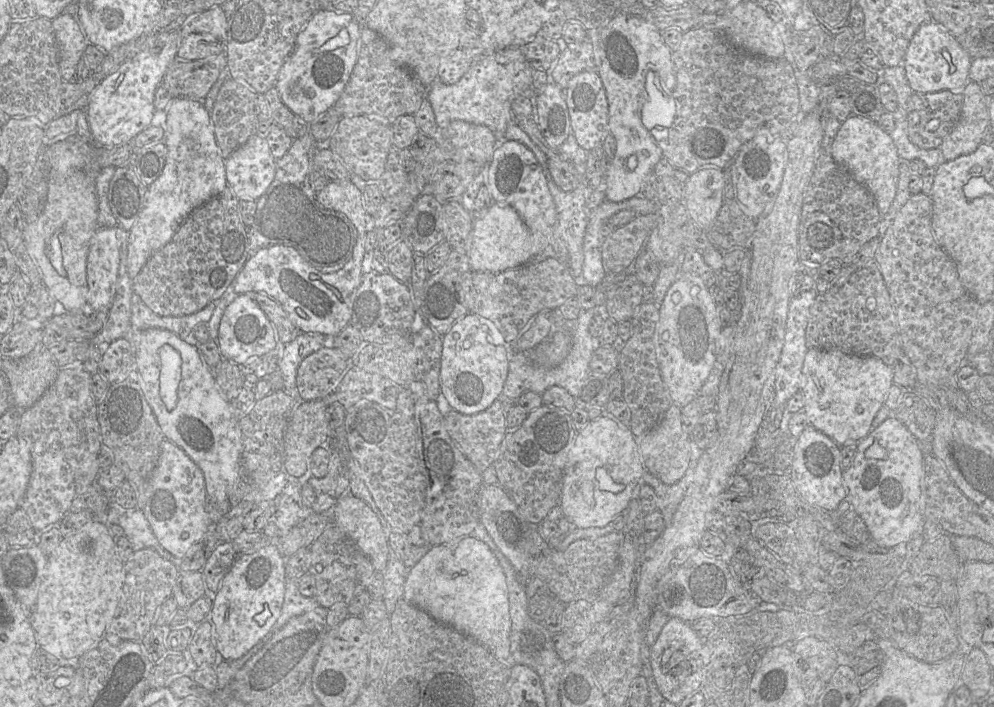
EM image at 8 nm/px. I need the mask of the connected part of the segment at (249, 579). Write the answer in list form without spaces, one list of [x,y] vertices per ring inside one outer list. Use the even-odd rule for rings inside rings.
[[[270,543],[252,554],[238,555],[222,579],[212,604],[212,621],[217,648],[224,660],[243,657],[275,625],[284,603],[286,558],[276,544]]]

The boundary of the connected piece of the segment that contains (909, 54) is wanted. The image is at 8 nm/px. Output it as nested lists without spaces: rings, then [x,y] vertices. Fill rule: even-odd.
[[[930,21],[921,25],[911,39],[902,64],[913,93],[926,94],[949,90],[963,94],[970,80],[972,60],[949,31]]]

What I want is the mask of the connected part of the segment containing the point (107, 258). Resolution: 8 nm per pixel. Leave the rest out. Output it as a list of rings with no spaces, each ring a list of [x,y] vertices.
[[[98,228],[91,240],[87,259],[87,302],[90,310],[112,306],[120,263],[116,228]]]

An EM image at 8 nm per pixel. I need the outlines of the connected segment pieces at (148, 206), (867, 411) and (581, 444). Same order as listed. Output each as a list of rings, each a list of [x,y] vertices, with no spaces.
[[[177,97],[164,116],[167,155],[159,178],[147,188],[144,207],[128,236],[127,271],[135,280],[148,260],[174,236],[189,214],[227,187],[225,159],[221,156],[210,112],[203,101]]]
[[[810,348],[801,375],[801,391],[810,424],[839,446],[859,443],[872,430],[872,423],[884,406],[894,384],[893,367],[873,356],[860,356],[839,349]]]
[[[610,415],[589,421],[577,433],[564,468],[560,496],[563,517],[576,528],[608,525],[618,514],[627,511],[645,471],[638,439],[629,427]]]

